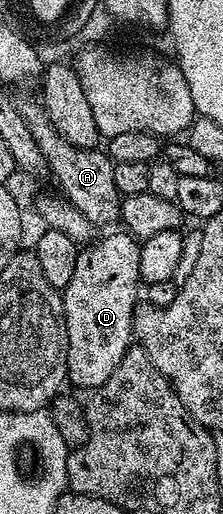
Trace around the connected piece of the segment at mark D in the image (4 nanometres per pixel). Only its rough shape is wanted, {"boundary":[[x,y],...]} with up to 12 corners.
{"boundary":[[141,242],[83,246],[62,290],[68,381],[99,389],[133,344]]}

